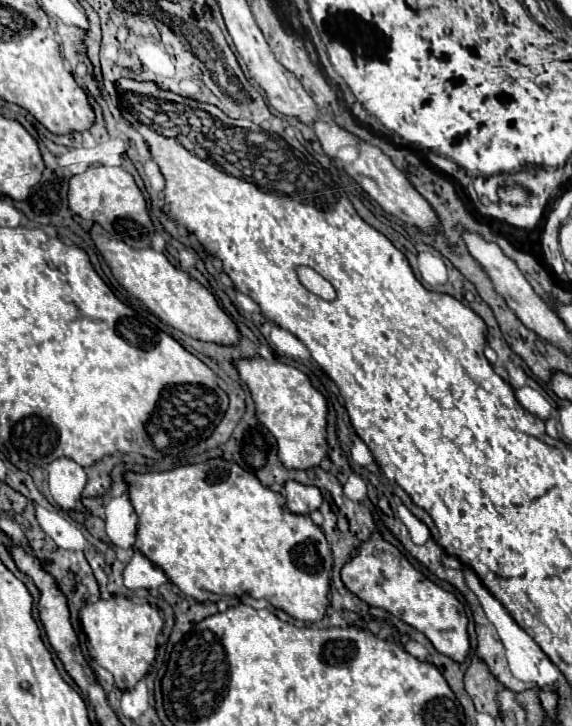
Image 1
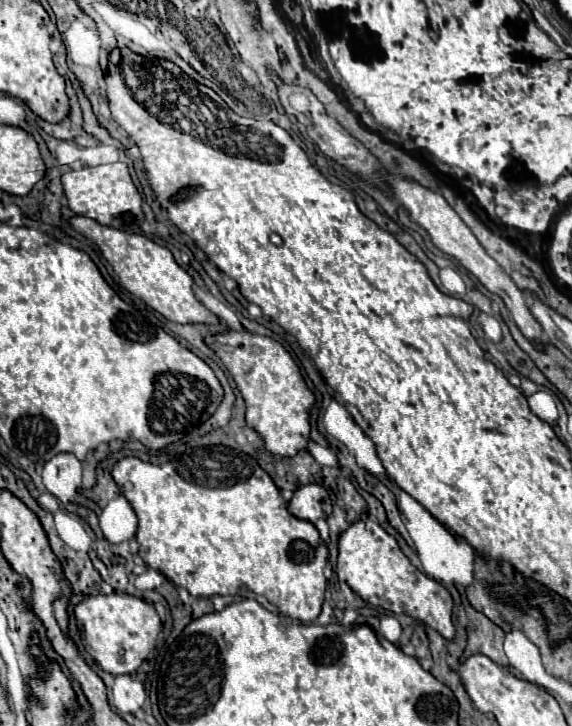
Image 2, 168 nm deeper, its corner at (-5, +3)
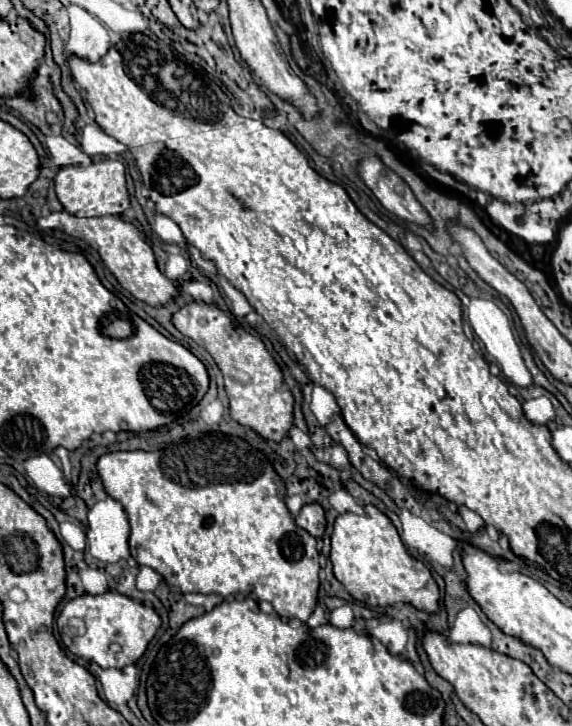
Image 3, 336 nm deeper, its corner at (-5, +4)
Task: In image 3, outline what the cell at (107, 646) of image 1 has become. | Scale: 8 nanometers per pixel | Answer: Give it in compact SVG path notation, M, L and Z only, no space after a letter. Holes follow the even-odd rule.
M107 591L95 597L93 595L75 597L61 609L57 617L57 627L65 647L75 657L95 661L103 669L109 669L109 667L123 669L125 665L135 663L145 653L159 625L161 625L161 619L153 609L145 607L143 603L135 603L133 599L115 591Z

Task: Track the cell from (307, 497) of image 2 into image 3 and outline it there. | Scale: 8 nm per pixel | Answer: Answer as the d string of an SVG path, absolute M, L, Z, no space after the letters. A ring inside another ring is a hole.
M319 503L303 505L301 513L295 517L295 523L305 529L313 537L321 537L325 533L325 513Z

